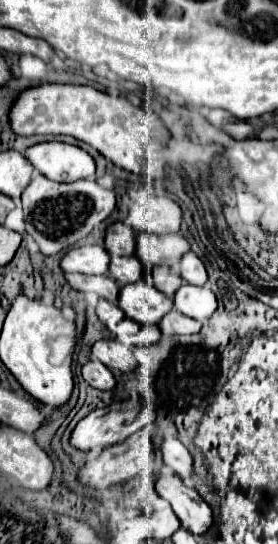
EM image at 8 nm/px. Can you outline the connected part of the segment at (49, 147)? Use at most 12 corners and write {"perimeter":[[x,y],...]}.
{"perimeter":[[39,142],[25,158],[57,182],[95,174],[95,160],[67,142]]}

